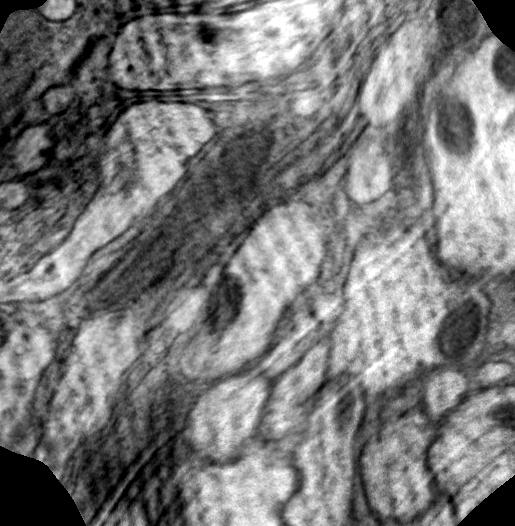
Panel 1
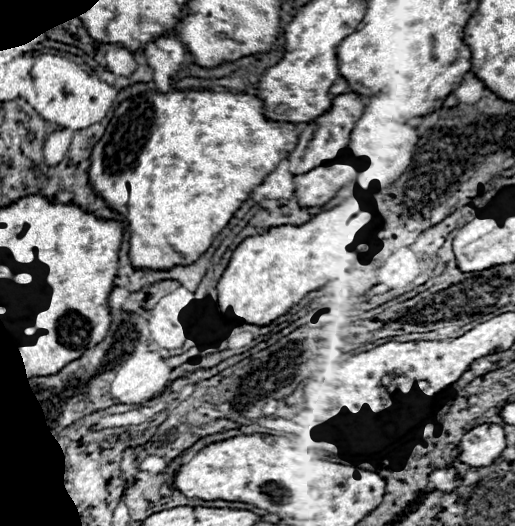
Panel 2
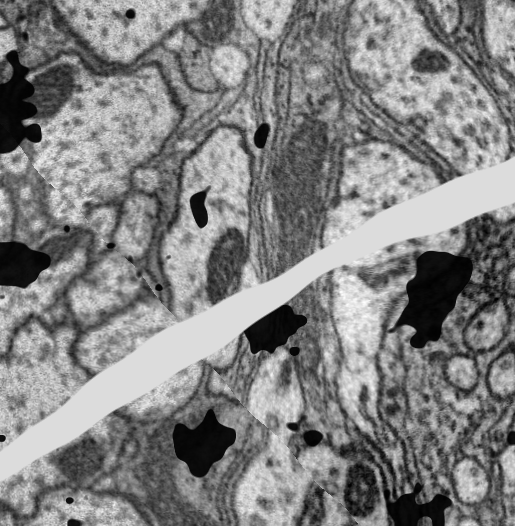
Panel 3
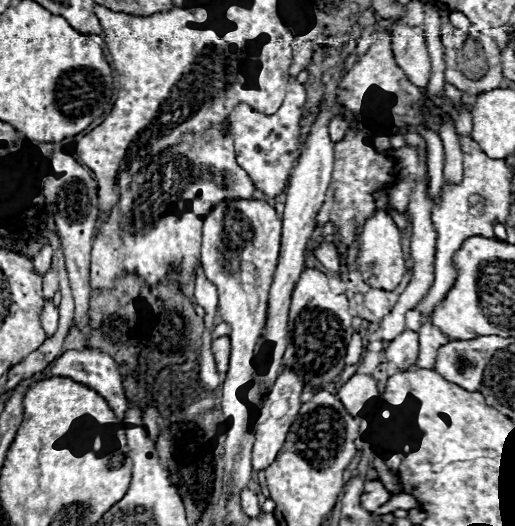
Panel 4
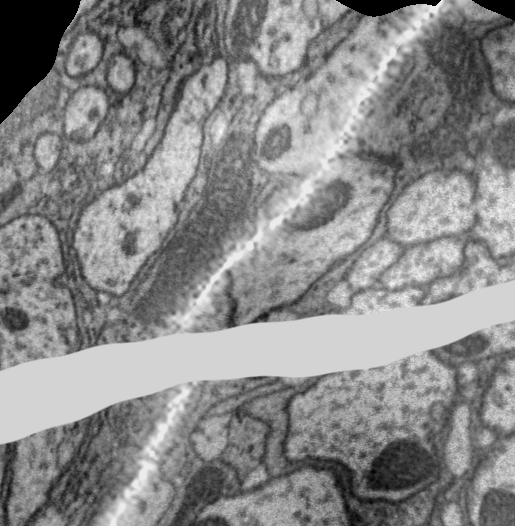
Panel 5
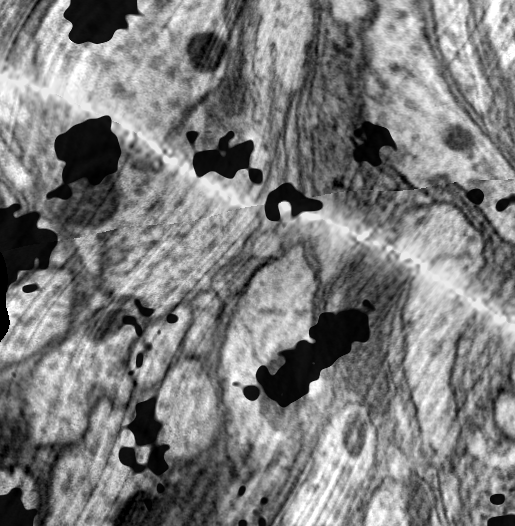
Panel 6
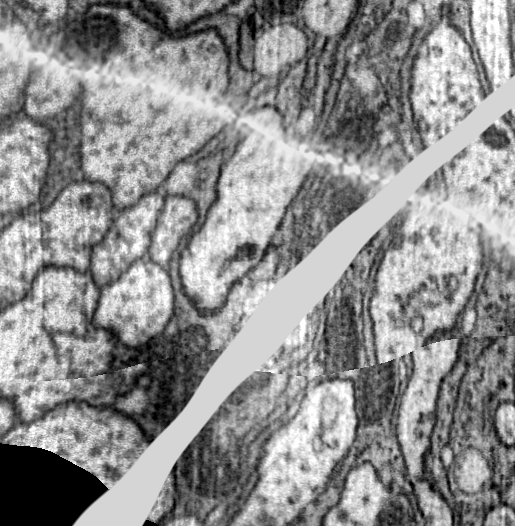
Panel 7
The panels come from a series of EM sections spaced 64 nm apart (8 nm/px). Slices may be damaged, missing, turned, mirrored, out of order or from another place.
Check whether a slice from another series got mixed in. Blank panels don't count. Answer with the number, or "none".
4

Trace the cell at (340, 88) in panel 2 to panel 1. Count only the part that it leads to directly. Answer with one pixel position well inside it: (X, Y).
(322, 446)

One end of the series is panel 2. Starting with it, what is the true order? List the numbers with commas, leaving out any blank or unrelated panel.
2, 7, 1, 3, 5, 6

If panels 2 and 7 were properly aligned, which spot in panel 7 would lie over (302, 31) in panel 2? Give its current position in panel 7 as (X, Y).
(24, 231)

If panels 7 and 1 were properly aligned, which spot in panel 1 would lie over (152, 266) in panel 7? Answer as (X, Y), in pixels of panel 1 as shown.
(260, 377)

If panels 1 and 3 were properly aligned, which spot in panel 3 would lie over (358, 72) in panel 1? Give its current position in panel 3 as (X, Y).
(298, 26)

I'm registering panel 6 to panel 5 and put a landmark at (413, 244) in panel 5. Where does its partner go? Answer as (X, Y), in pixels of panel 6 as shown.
(179, 359)

